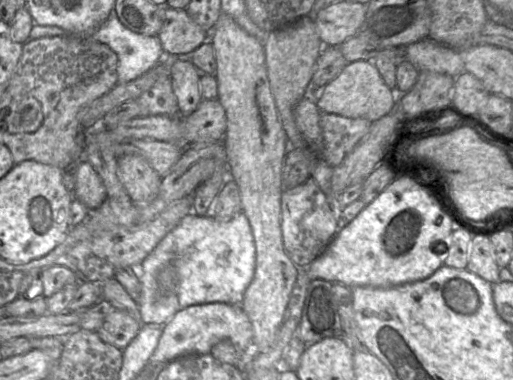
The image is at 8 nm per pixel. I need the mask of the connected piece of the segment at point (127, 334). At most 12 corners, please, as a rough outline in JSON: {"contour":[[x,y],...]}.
{"contour":[[113,309],[97,334],[123,350],[141,325],[125,311]]}

